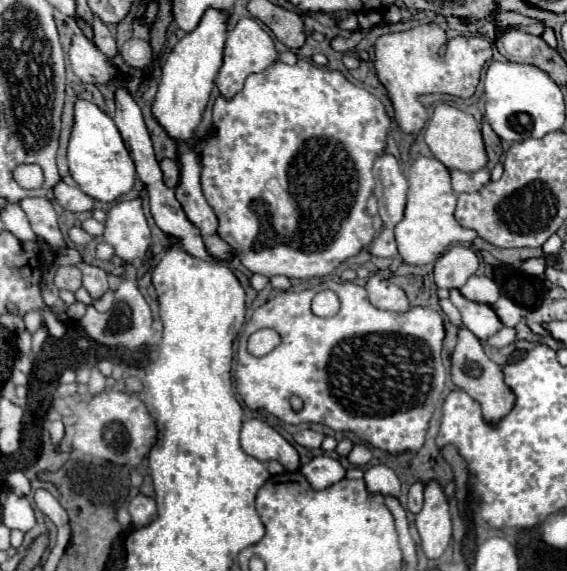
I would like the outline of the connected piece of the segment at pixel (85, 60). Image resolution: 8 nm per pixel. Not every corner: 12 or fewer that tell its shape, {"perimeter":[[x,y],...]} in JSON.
{"perimeter":[[74,35],[70,67],[84,83],[108,83],[112,61]]}

